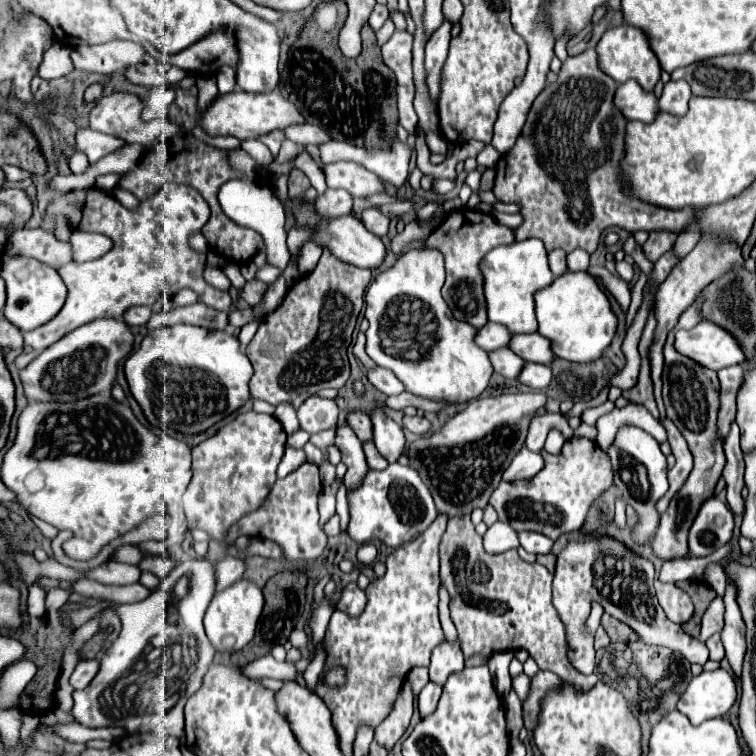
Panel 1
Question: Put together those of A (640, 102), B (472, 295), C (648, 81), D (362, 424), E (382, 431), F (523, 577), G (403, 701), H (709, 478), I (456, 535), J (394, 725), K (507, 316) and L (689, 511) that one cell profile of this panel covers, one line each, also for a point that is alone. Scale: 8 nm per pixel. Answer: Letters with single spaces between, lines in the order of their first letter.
A
B
C
D
E
F I
G J
H L
K

